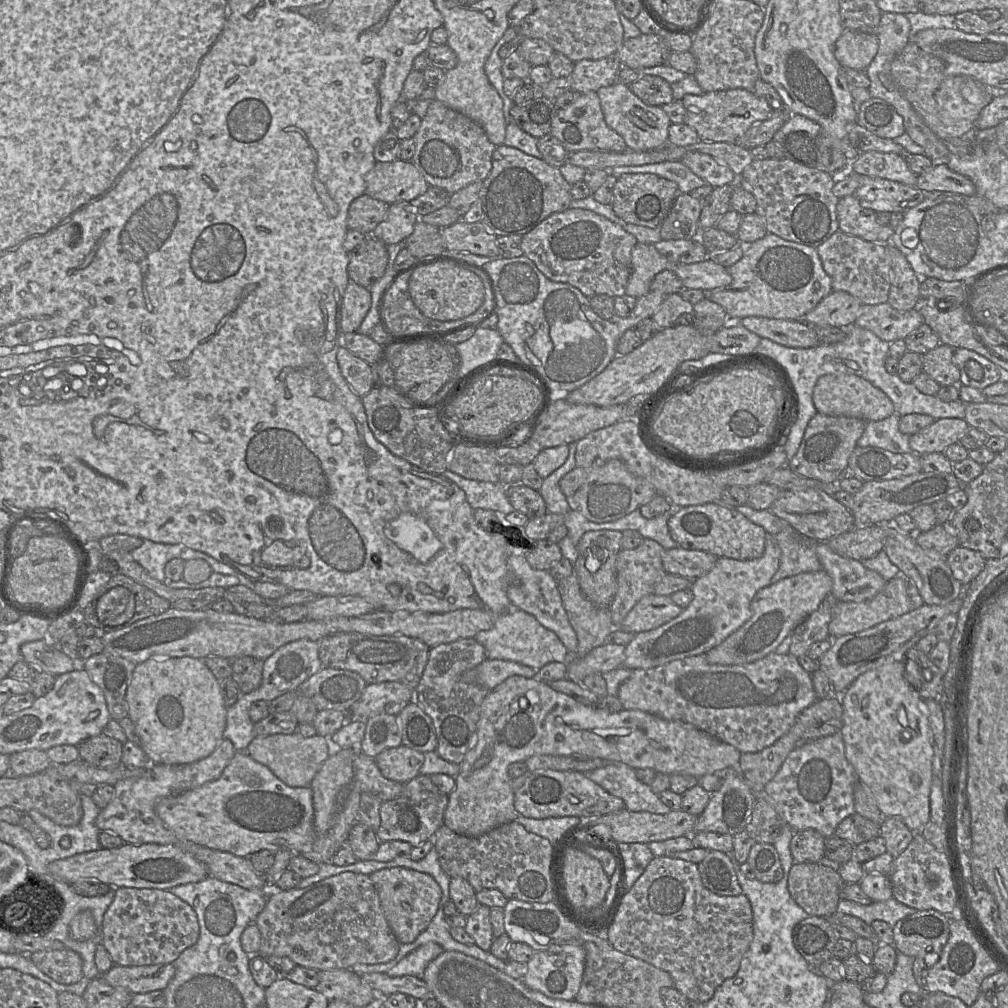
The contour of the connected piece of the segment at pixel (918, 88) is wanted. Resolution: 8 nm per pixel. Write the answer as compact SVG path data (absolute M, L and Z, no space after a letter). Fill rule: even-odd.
M909 41L893 60L891 74L924 123L943 141L948 150L959 158L970 158L978 132L976 122L983 108L993 99L992 87L969 76L947 76L943 61L925 53L913 41Z

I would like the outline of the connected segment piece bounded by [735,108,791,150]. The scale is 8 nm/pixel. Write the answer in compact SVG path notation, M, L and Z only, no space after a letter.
M786 108L772 110L768 119L752 125L735 144L748 150L756 146L765 146L772 140L774 134L783 126L790 115L791 113Z

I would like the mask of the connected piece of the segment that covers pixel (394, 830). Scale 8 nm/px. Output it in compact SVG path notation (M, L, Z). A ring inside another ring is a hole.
M418 775L403 784L403 790L396 799L381 803L381 823L376 836L380 842L403 841L413 847L432 841L436 831L444 825L447 804L448 795L440 791L429 776Z

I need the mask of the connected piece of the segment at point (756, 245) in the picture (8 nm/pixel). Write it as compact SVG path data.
M769 232L744 246L740 260L725 267L732 282L726 287L704 291L705 297L724 308L729 320L748 316L803 320L805 314L833 291L831 278L824 271L816 248Z

